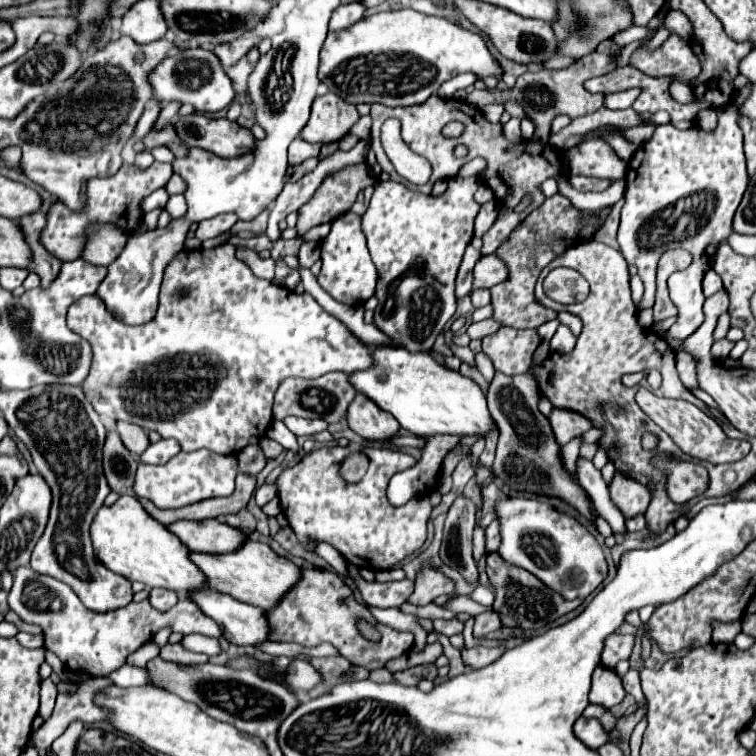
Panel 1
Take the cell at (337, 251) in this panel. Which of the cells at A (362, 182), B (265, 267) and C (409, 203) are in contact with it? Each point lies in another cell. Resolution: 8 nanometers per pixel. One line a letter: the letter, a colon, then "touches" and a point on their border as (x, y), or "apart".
A: touches (339, 215)
B: apart
C: touches (369, 254)

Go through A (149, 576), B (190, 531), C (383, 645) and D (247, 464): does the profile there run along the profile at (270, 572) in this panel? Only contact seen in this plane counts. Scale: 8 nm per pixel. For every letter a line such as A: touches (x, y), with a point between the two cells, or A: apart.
A: touches (198, 569)
B: touches (219, 553)
C: touches (285, 591)
D: apart

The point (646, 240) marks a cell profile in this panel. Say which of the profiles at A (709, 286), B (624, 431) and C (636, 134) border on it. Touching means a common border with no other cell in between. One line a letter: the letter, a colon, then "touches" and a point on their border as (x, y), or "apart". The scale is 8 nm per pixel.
A: touches (701, 283)
B: touches (622, 256)
C: touches (650, 138)

